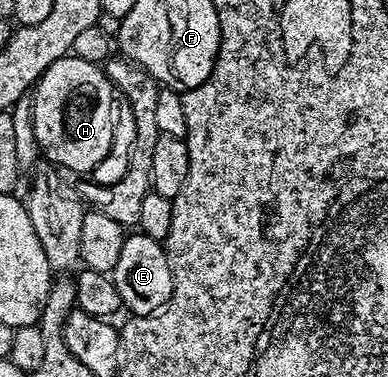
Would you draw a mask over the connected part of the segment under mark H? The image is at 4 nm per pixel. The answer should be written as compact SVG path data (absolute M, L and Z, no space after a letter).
M67 56L56 60L56 64L52 64L44 71L32 90L35 136L41 153L45 155L45 157L50 157L51 159L49 159L49 161L53 163L55 167L61 168L60 166L63 166L64 169L71 170L74 174L86 174L89 170L96 169L97 166L109 156L110 145L114 142L114 98L116 99L114 83L106 77L106 71L101 65L94 65L87 60L82 60L75 56Z

